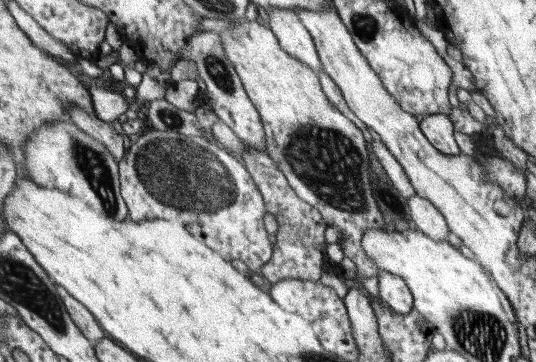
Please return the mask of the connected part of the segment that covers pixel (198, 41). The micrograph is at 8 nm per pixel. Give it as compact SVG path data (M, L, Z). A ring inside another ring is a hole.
M204 31L192 35L179 55L179 60L190 59L196 63L197 79L202 78L206 83L206 97L219 119L229 126L244 144L267 153L267 138L258 109L250 100L234 65L228 60L220 34L216 31Z

